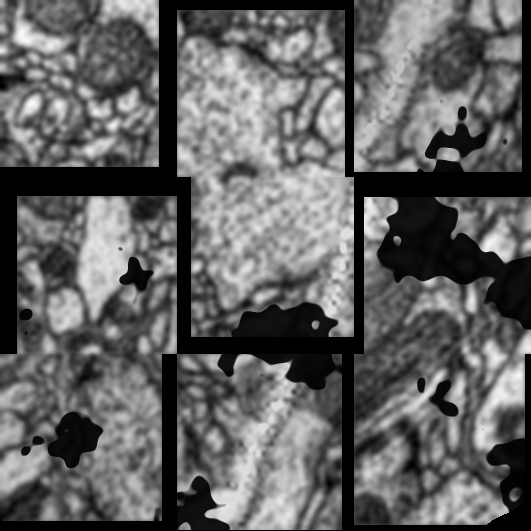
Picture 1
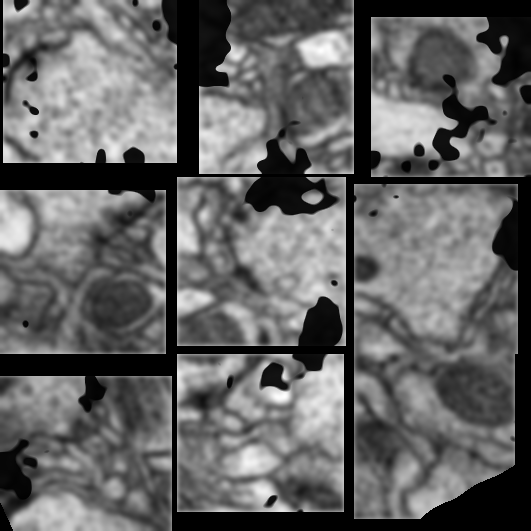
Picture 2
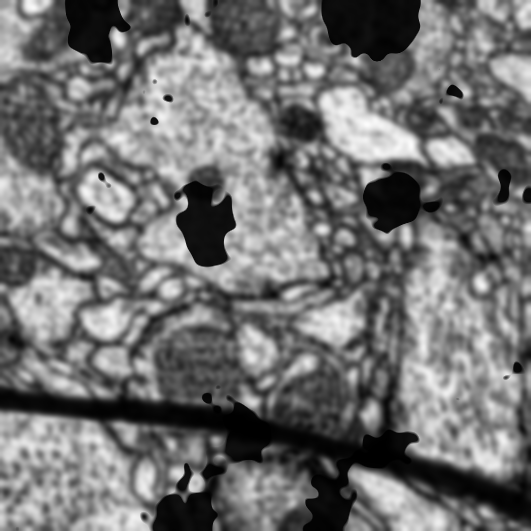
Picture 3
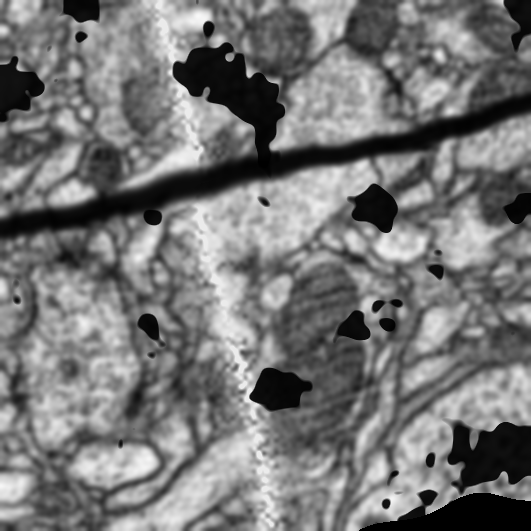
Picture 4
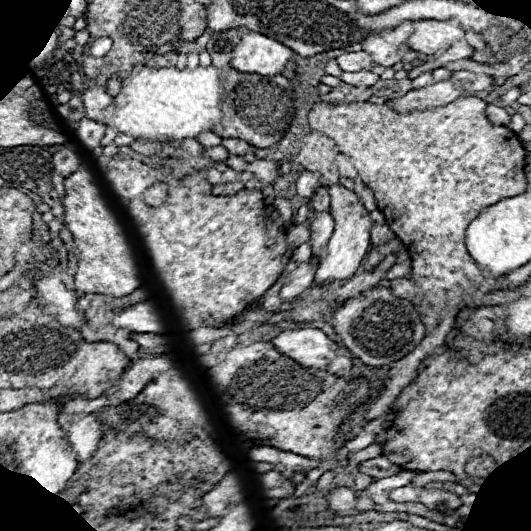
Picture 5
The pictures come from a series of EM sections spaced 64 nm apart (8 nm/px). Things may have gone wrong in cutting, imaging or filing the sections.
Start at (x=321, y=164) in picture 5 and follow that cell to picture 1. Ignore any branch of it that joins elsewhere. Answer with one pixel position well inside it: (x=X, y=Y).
(x=157, y=331)

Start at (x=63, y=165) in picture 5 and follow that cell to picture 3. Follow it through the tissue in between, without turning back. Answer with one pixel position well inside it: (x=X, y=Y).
(x=143, y=44)

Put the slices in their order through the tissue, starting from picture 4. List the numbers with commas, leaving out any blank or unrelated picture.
4, 1, 3, 2, 5

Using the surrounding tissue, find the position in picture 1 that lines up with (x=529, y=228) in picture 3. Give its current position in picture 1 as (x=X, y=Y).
(x=29, y=386)

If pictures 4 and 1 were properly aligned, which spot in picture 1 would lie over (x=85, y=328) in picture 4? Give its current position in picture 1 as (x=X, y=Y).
(x=125, y=419)

